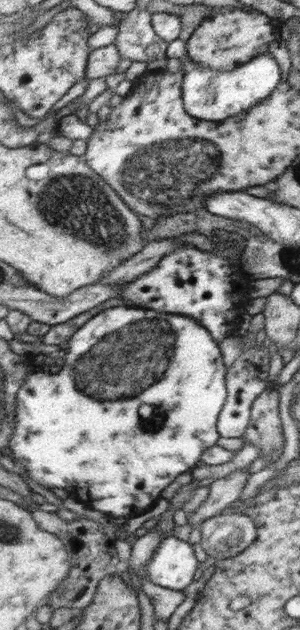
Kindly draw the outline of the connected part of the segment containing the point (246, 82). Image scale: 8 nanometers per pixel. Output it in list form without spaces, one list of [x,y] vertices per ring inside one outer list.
[[[178,38],[178,40],[168,43],[166,57],[178,58],[182,69],[185,70],[183,100],[186,111],[194,118],[214,122],[236,117],[236,114],[245,113],[247,109],[255,106],[258,102],[265,101],[269,94],[277,88],[276,84],[280,80],[278,64],[270,56],[266,56],[266,53],[259,54],[232,70],[212,70],[189,60],[187,48],[188,41]]]

